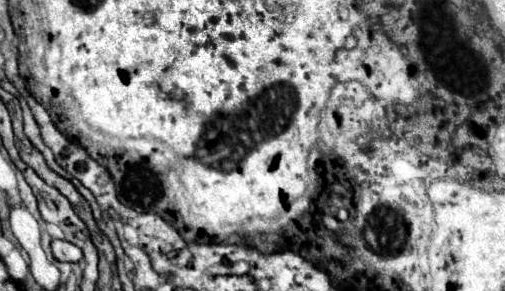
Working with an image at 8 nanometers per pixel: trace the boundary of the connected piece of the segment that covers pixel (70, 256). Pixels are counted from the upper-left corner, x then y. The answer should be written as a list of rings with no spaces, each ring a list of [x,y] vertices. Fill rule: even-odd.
[[[53,241],[51,243],[51,249],[53,249],[53,257],[57,261],[63,261],[63,263],[79,263],[83,259],[83,253],[79,247],[75,247],[73,243],[69,241]]]

